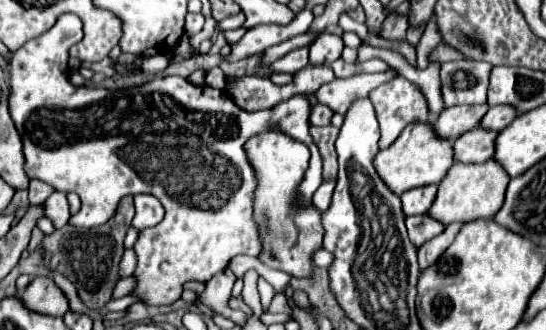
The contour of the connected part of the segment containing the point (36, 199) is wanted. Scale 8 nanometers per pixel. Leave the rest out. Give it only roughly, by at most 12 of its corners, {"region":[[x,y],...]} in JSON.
{"region":[[30,181],[30,205],[42,205],[54,193],[44,181]]}

